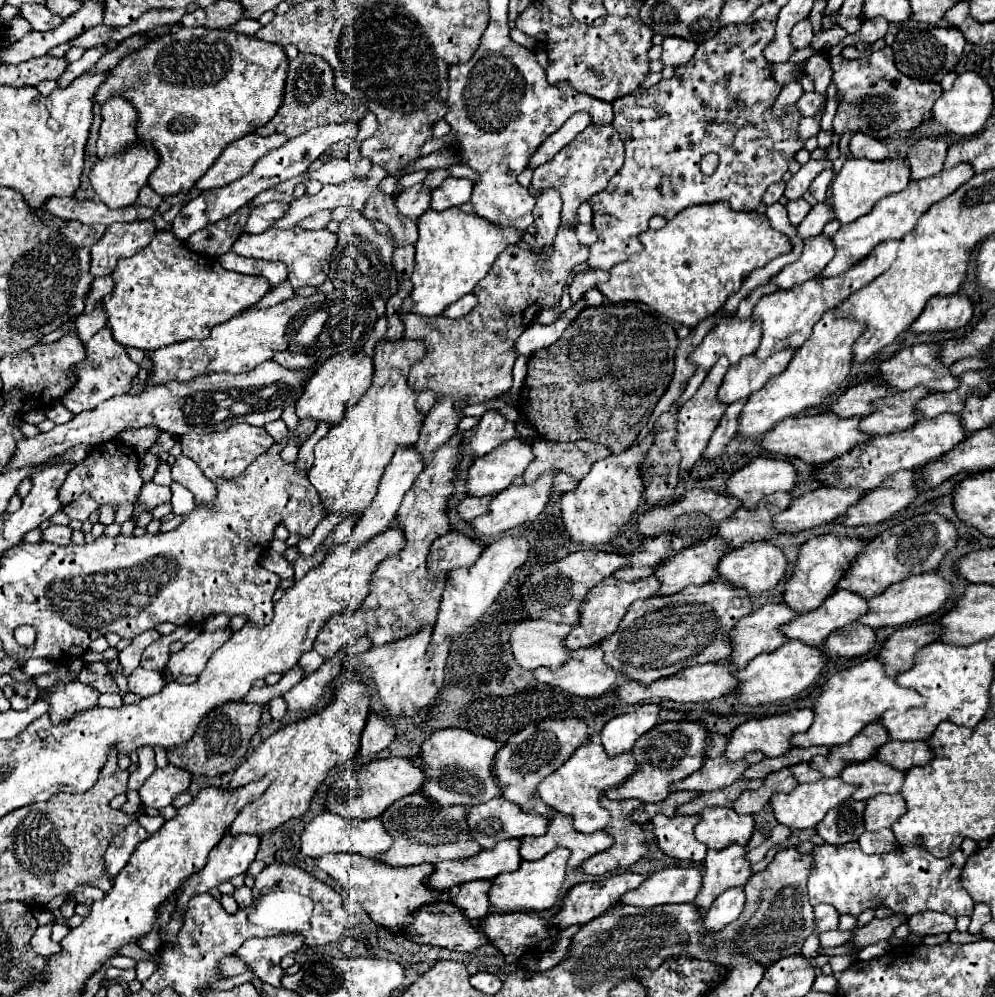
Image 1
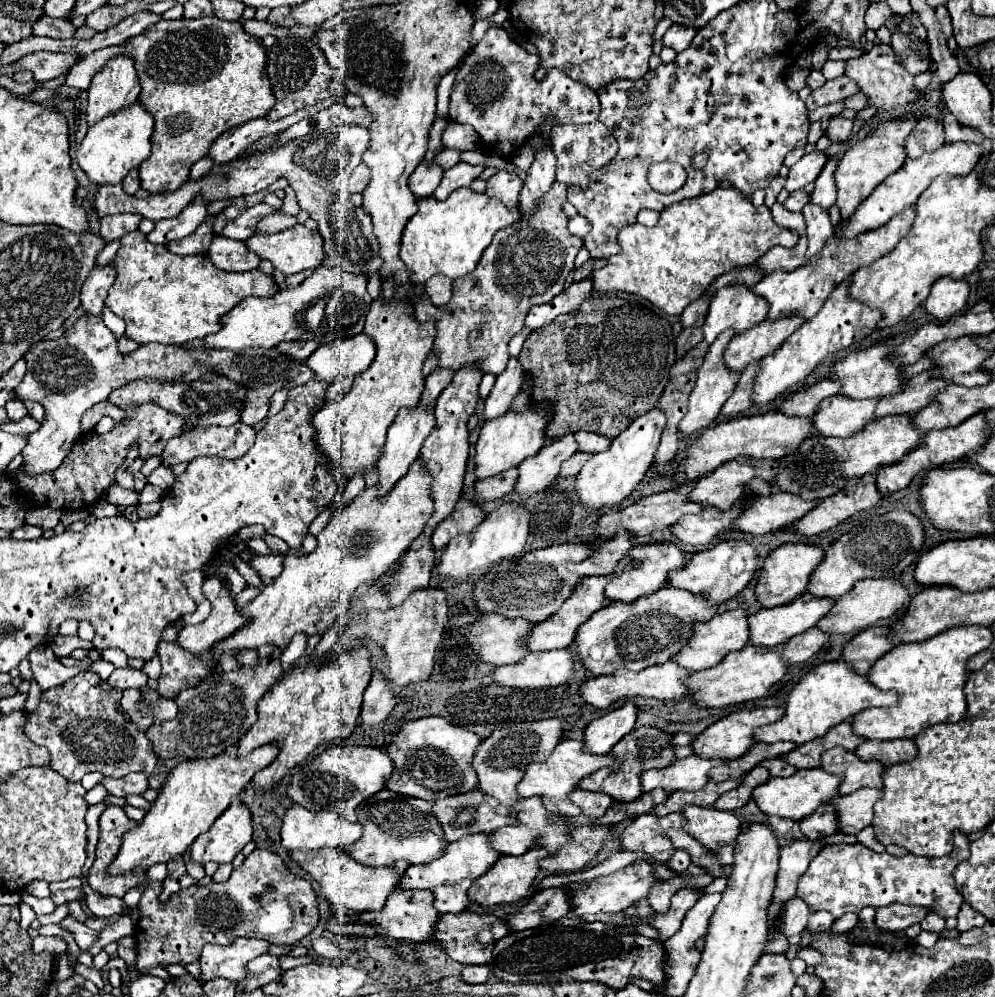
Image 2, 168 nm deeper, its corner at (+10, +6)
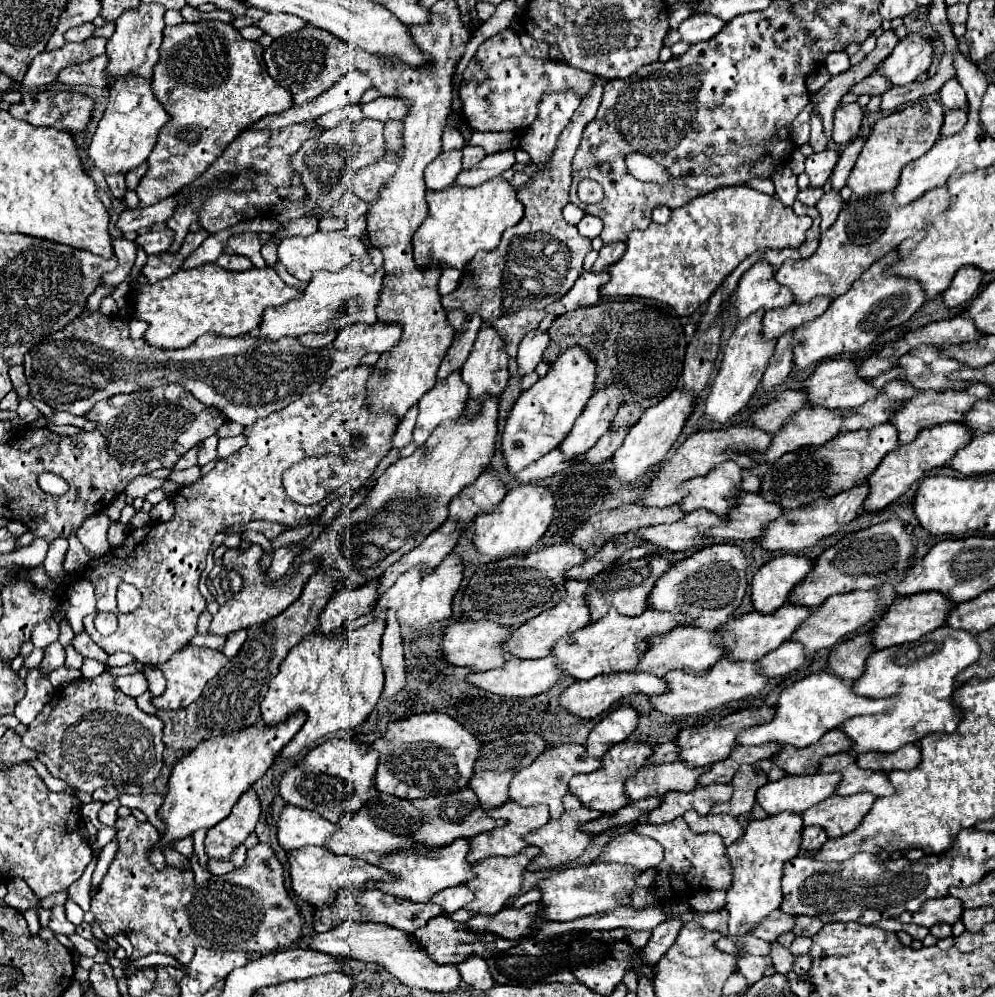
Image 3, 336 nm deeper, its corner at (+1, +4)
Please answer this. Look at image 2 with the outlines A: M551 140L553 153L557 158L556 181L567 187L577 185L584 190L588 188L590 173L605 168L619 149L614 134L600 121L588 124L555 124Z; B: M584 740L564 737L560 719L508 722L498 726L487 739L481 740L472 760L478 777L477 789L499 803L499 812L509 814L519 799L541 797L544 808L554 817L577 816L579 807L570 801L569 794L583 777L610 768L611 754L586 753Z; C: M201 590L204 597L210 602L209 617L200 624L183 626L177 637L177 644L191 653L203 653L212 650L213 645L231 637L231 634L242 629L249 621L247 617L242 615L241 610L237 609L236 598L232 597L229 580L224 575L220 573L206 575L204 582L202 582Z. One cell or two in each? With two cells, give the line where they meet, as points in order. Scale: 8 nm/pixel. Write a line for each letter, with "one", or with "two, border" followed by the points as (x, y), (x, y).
A: one
B: two, border (564, 737), (551, 750), (546, 760), (532, 762), (525, 769), (515, 787), (519, 798)
C: one

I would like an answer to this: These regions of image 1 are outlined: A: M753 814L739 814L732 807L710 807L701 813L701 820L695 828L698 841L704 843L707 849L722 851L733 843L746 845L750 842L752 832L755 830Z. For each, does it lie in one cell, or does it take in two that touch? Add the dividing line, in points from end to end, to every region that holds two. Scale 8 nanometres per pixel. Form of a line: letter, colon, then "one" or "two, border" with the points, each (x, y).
A: one

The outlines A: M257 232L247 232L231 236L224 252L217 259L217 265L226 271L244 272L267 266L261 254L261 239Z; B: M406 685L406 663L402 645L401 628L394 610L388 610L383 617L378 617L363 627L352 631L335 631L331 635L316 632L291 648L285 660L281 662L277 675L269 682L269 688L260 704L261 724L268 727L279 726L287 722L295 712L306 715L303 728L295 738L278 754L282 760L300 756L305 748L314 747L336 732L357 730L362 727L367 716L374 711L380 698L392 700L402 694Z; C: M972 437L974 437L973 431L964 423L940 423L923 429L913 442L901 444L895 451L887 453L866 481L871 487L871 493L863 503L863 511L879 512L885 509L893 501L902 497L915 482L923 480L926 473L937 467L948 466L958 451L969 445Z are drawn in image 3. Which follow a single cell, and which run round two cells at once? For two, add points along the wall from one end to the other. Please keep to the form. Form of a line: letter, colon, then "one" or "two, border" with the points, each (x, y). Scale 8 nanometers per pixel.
A: two, border (224, 252), (244, 254), (254, 267)
B: two, border (384, 616), (385, 626), (379, 654), (383, 669), (383, 687), (379, 695), (380, 697)
C: one

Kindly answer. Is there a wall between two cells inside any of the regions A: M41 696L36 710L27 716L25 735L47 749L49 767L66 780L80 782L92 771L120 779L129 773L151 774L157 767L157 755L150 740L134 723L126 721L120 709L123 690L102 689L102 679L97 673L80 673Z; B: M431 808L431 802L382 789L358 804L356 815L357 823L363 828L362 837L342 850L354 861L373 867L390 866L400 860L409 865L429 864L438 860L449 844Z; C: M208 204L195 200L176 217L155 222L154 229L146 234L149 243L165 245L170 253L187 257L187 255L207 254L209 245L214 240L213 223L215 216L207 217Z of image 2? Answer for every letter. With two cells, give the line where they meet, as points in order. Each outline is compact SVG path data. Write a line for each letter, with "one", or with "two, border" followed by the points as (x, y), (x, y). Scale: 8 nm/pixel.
A: one
B: one
C: two, border (207, 217), (192, 232), (164, 244)

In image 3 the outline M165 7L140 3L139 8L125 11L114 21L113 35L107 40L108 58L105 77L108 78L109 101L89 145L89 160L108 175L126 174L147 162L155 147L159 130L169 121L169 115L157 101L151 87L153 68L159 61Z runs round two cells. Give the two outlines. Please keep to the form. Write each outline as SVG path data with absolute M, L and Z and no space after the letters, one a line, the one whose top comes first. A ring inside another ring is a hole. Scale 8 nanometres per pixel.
M140 3L139 8L125 11L114 21L113 35L107 40L105 54L108 58L105 77L108 78L108 87L114 87L119 79L136 77L150 80L153 68L159 61L164 23L165 7L159 4Z
M128 77L119 79L109 88L109 101L95 134L89 145L89 160L95 167L108 175L126 174L138 165L147 162L155 147L159 130L169 121L169 115L157 101L151 87L151 80Z

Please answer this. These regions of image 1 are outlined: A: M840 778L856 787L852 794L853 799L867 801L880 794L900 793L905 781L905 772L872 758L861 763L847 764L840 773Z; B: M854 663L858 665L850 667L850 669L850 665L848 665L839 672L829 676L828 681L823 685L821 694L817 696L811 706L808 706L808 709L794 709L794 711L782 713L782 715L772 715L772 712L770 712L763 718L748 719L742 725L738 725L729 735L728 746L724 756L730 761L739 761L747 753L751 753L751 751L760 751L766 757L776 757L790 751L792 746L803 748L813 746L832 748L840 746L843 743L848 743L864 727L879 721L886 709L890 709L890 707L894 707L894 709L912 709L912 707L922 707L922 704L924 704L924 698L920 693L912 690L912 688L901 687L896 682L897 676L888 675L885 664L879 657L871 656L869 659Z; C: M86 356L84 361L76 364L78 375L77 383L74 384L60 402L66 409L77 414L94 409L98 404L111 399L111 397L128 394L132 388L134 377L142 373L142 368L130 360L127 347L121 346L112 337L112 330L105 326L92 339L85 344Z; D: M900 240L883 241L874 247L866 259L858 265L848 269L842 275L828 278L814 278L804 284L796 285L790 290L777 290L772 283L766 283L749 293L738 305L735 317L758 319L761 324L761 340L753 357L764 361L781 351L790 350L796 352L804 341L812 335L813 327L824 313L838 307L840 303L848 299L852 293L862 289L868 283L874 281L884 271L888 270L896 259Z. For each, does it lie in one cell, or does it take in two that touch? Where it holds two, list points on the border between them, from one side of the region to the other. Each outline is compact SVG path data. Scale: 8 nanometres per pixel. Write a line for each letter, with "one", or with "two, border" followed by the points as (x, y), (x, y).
A: one
B: two, border (811, 706), (814, 713), (813, 720), (804, 732), (799, 732), (790, 740), (792, 745)
C: one
D: two, border (776, 289), (774, 292), (764, 294), (755, 303), (751, 310), (751, 315)

